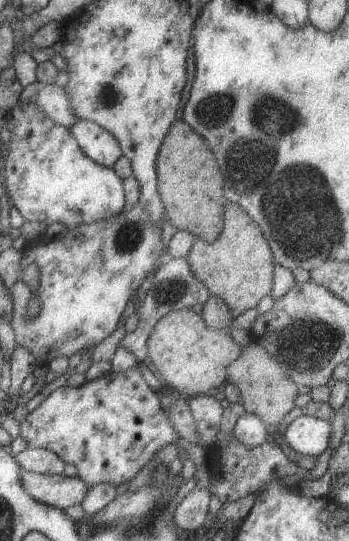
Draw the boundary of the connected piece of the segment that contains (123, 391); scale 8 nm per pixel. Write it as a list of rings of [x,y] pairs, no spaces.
[[[136,365],[124,372],[110,372],[99,380],[85,381],[76,389],[68,386],[58,388],[21,423],[21,437],[28,446],[53,451],[67,464],[73,464],[78,469],[78,476],[90,488],[98,484],[119,486],[129,483],[148,462],[154,459],[156,465],[151,481],[168,482],[172,476],[168,472],[167,464],[157,458],[157,453],[167,444],[176,445],[175,442],[181,436],[173,428],[167,411],[163,411],[161,399],[155,393],[152,383],[152,378],[146,370]]]

